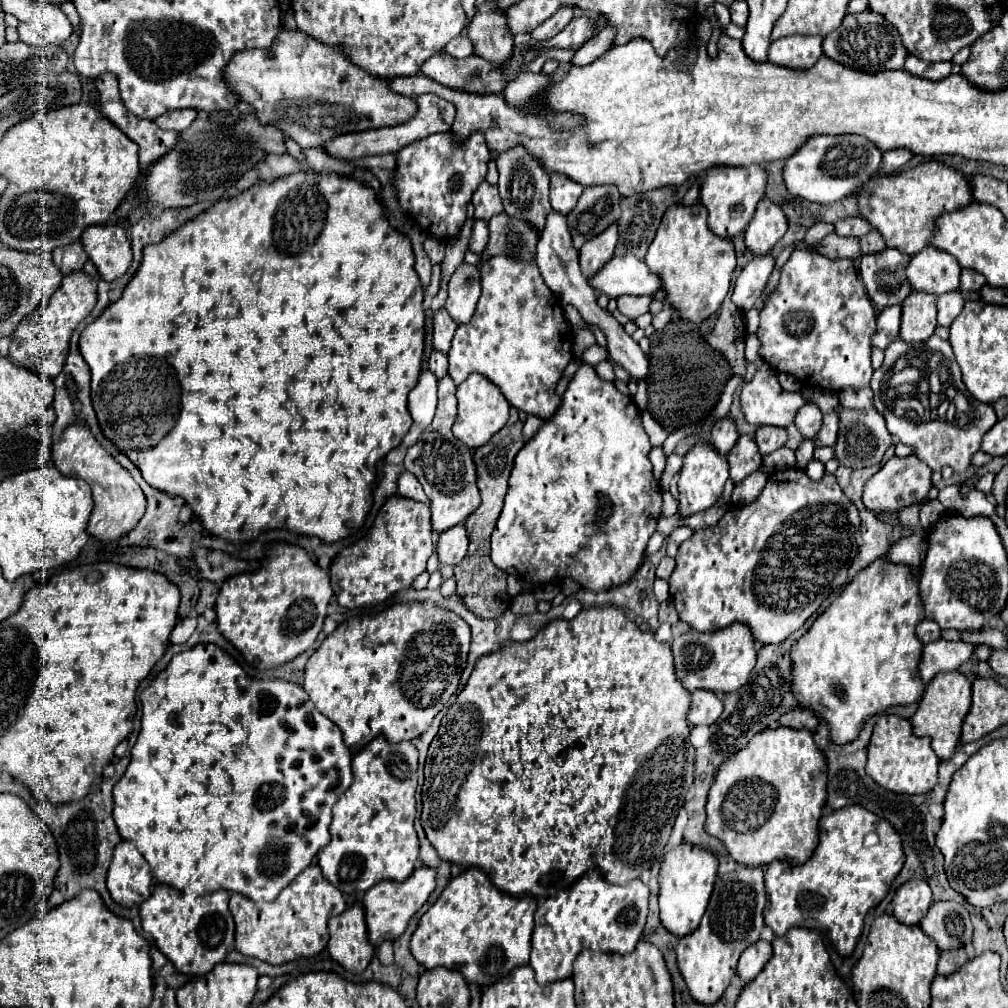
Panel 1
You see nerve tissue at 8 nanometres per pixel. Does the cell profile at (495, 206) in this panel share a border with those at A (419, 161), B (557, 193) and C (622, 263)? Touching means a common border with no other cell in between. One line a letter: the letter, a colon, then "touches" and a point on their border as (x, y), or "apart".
A: touches (475, 190)
B: apart
C: apart

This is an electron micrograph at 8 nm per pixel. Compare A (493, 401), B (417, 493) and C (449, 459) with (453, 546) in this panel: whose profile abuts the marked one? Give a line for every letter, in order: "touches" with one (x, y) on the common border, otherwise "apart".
A: apart
B: apart
C: touches (452, 527)

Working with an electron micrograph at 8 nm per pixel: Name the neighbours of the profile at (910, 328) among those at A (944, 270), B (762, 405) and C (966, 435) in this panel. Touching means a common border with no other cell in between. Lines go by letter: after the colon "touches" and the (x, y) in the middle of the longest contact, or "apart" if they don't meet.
A: touches (924, 292)
B: apart
C: touches (906, 341)

